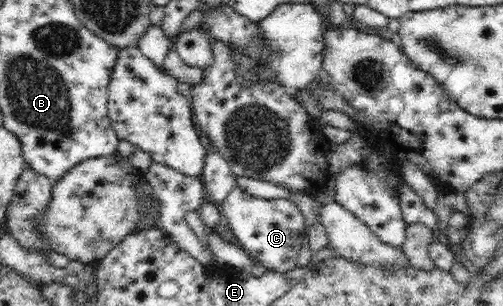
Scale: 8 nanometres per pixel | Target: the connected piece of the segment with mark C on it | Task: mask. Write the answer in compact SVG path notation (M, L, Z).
M236 186L220 205L228 226L254 265L260 264L268 271L283 275L297 266L297 258L303 246L304 215L290 199L266 200L256 198Z

